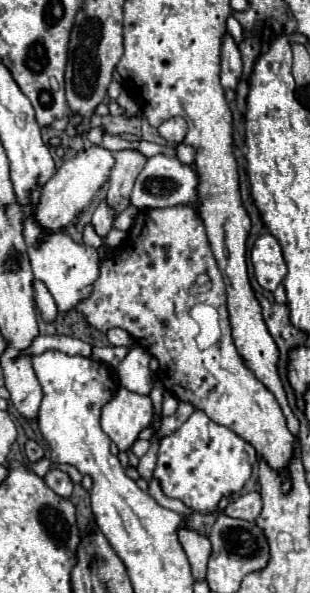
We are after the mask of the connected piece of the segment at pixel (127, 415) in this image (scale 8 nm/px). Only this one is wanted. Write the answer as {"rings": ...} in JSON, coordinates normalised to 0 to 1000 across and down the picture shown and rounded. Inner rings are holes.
{"rings":[[[384,653],[371,669],[326,693],[326,720],[384,754],[384,761],[416,761],[448,730],[487,720],[494,710],[494,676],[481,666],[448,666]]]}

